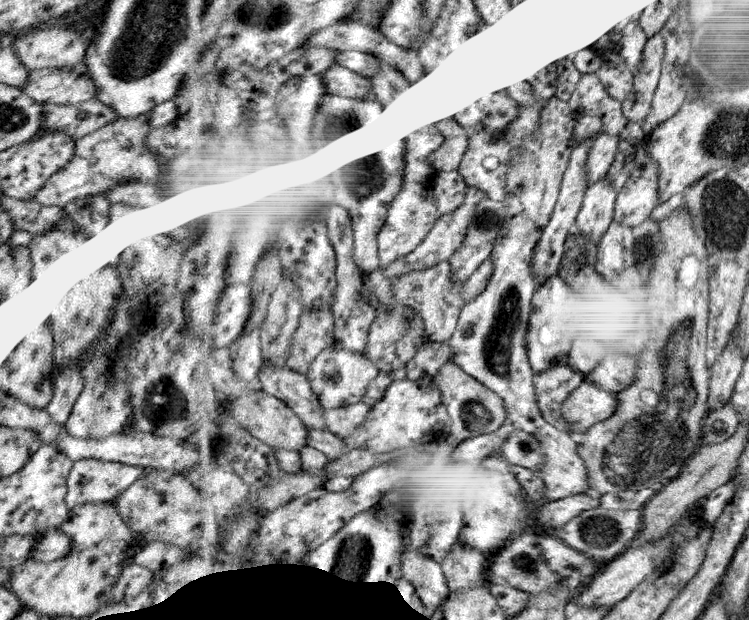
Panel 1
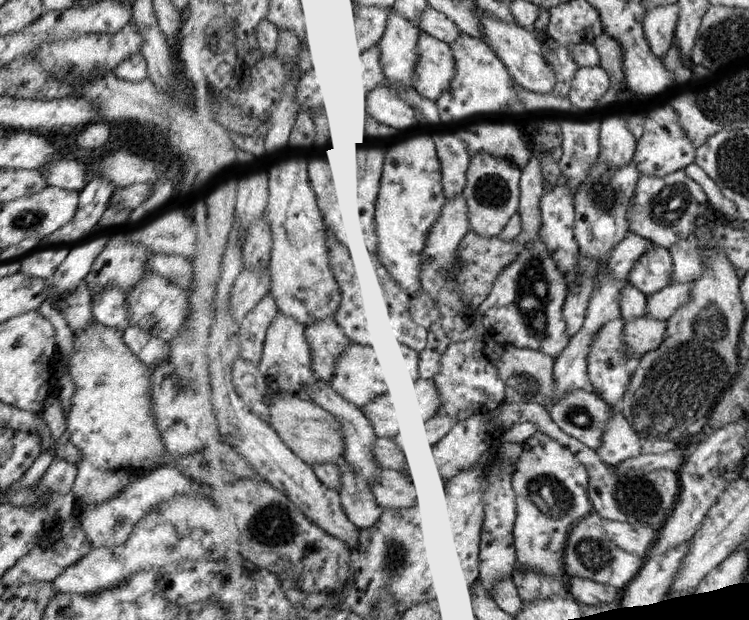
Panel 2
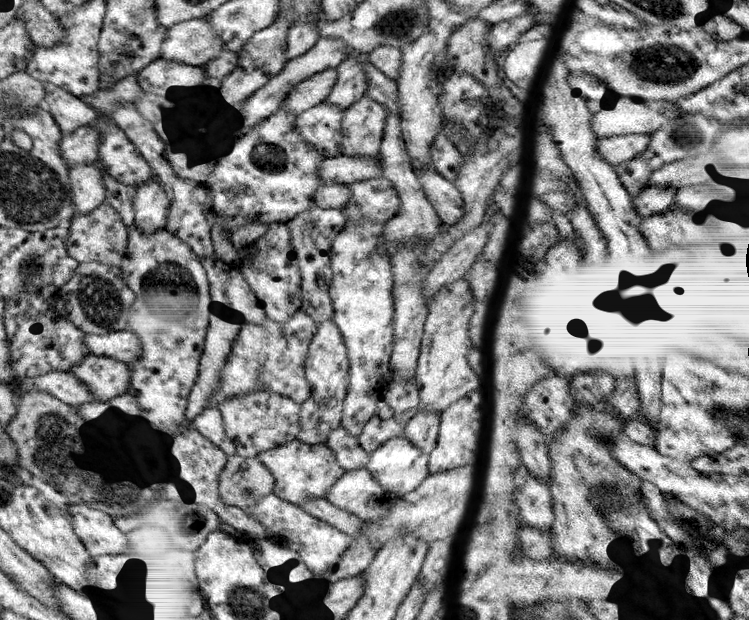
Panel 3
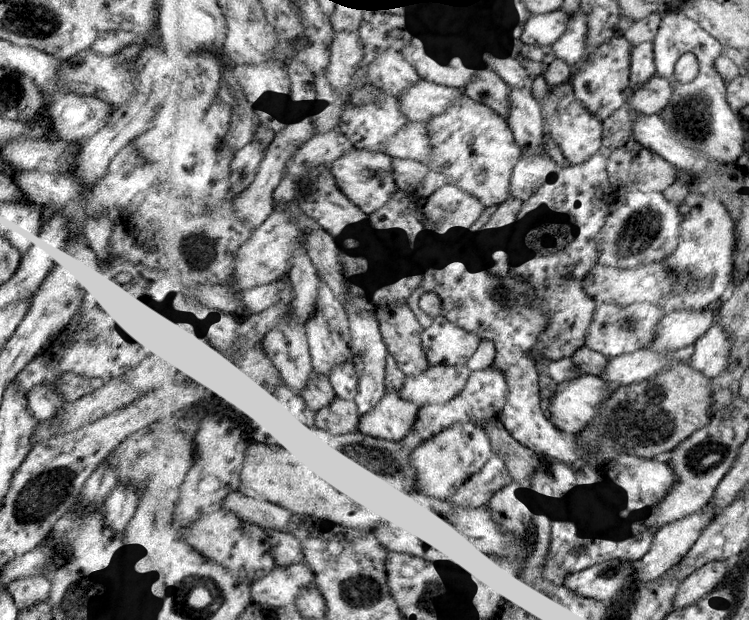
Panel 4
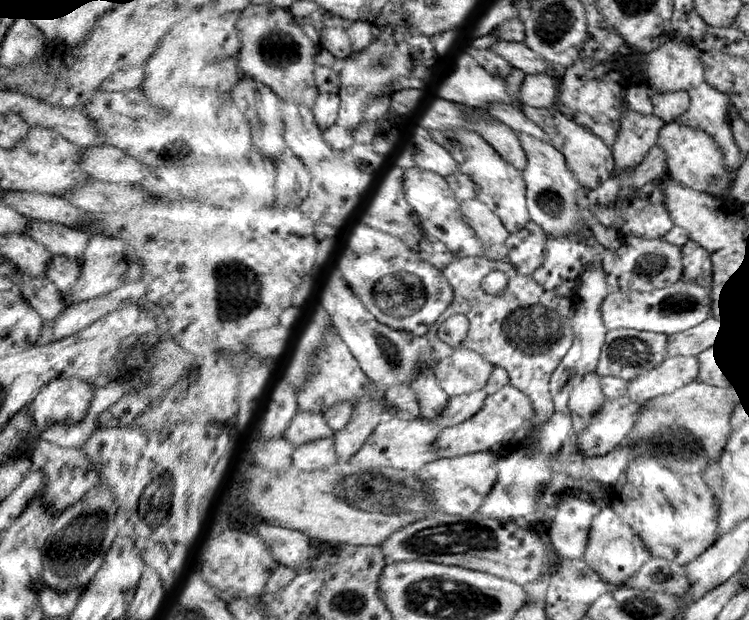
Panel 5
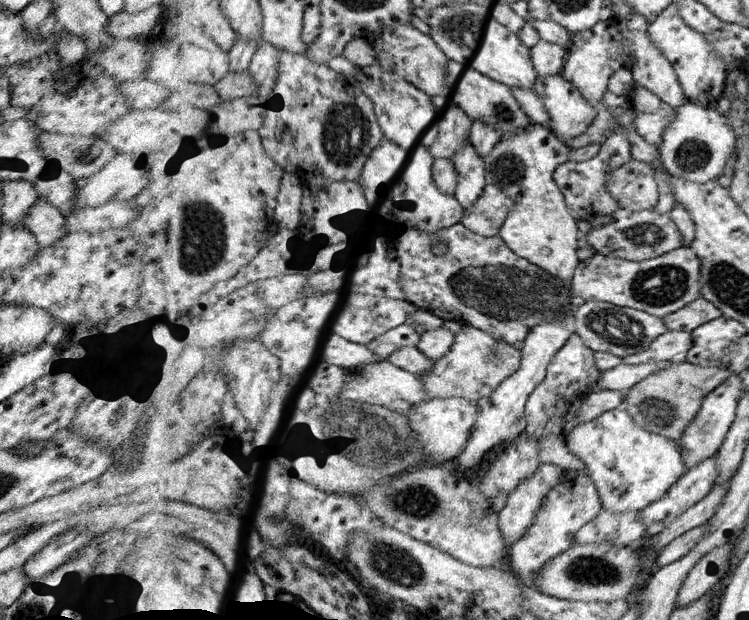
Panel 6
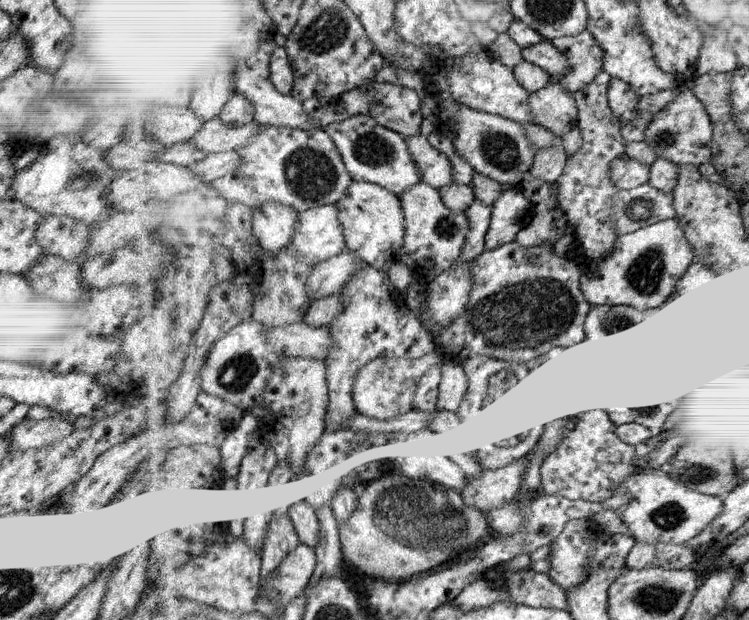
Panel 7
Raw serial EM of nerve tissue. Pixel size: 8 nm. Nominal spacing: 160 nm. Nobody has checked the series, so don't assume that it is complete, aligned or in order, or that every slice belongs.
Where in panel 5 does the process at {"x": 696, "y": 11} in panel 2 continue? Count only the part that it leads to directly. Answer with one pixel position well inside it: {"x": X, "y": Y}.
{"x": 640, "y": 133}

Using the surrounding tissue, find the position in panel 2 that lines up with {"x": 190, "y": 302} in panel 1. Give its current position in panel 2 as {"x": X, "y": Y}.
{"x": 182, "y": 317}

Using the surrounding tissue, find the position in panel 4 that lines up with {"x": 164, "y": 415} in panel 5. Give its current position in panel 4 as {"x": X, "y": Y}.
{"x": 123, "y": 395}

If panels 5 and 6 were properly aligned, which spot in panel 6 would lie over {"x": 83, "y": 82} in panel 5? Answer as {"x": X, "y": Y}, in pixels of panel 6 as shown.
{"x": 100, "y": 7}

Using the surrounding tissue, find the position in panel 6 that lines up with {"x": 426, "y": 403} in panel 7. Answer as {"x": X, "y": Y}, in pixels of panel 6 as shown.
{"x": 415, "y": 345}

